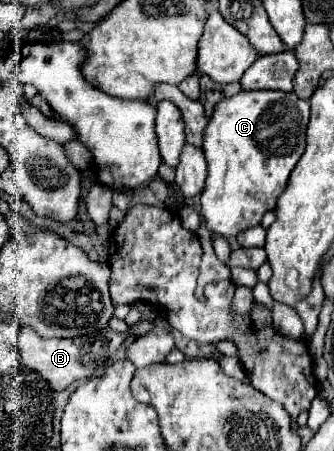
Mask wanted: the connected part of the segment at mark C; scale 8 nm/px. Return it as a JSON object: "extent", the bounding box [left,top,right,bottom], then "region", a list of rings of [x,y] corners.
{"extent":[201,90,309,236],"region":[[[259,90],[225,98],[217,104],[203,140],[203,152],[207,158],[209,174],[205,190],[201,194],[201,214],[207,220],[207,228],[219,236],[235,236],[241,230],[259,226],[265,212],[275,208],[279,194],[285,190],[287,180],[305,150],[305,130],[309,124],[309,102],[301,100],[295,92]]]}

